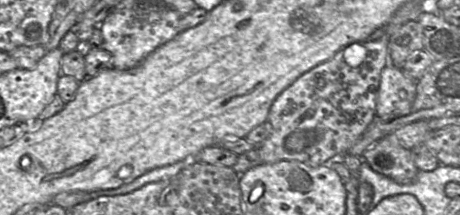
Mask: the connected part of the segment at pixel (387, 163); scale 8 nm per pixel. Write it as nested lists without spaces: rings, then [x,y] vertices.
[[[393,134],[380,139],[362,156],[372,170],[399,184],[412,183],[419,171],[414,163],[411,150],[401,146]]]

